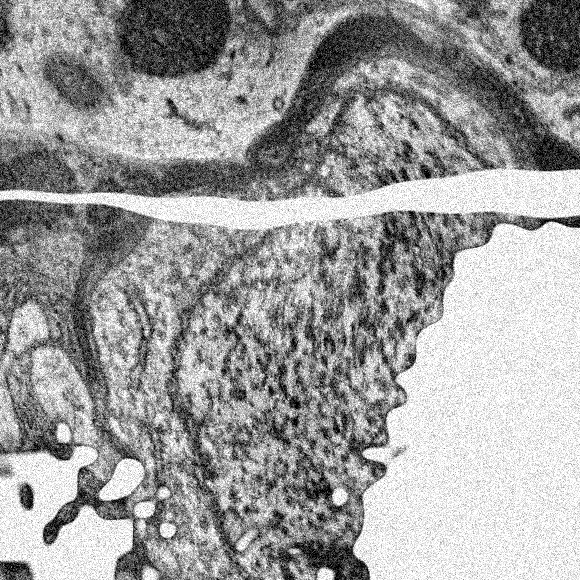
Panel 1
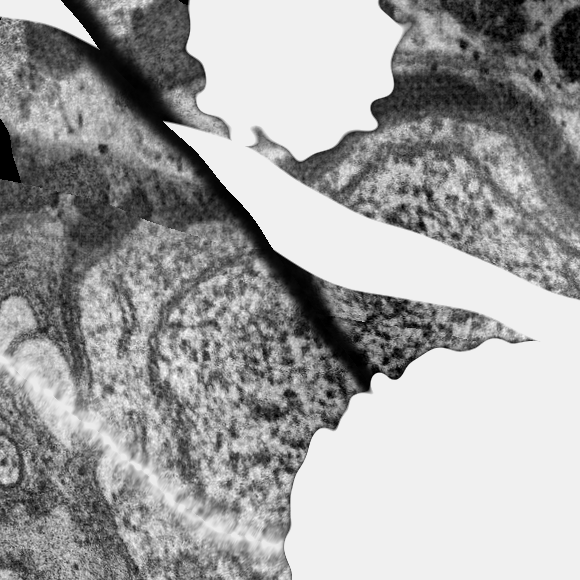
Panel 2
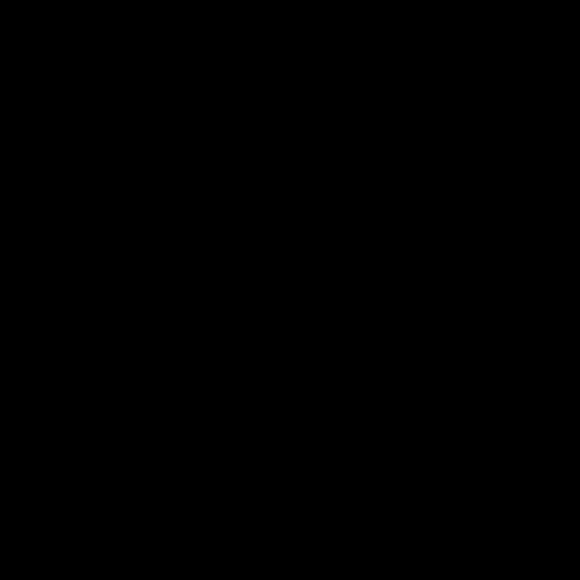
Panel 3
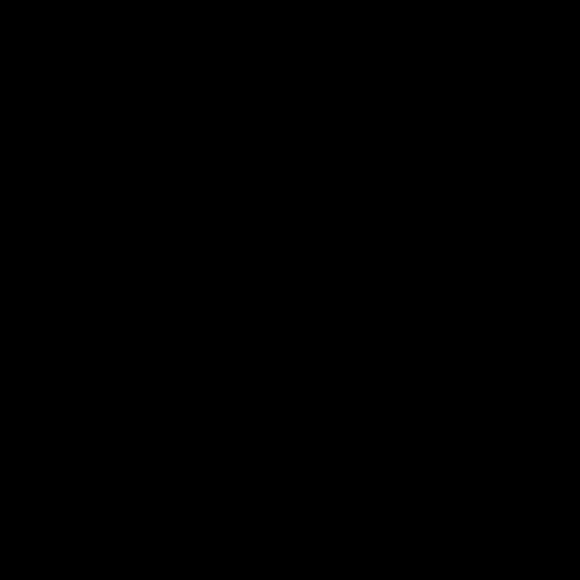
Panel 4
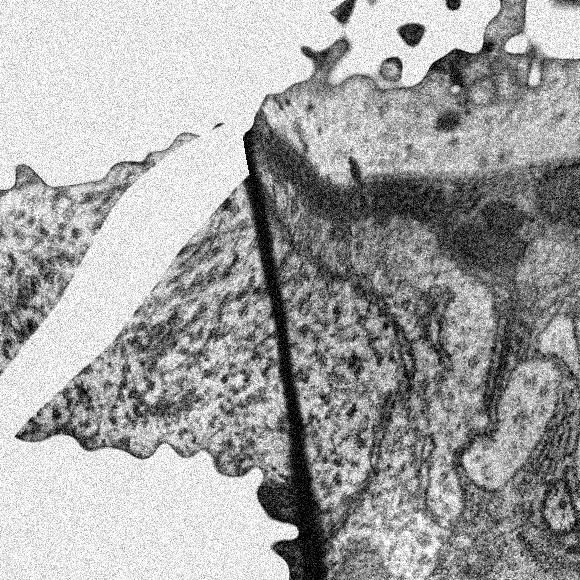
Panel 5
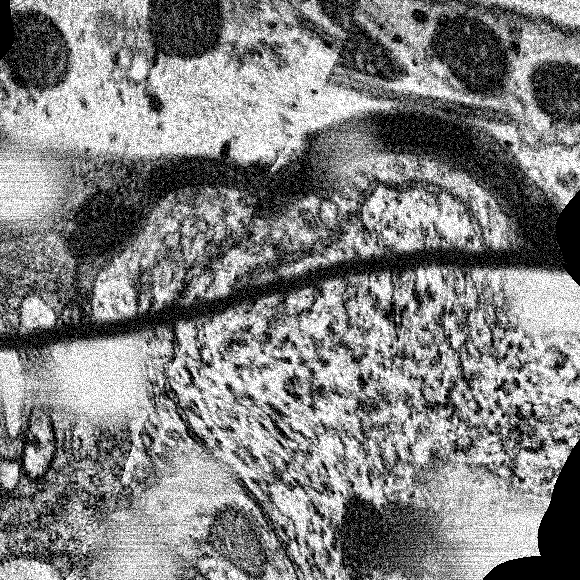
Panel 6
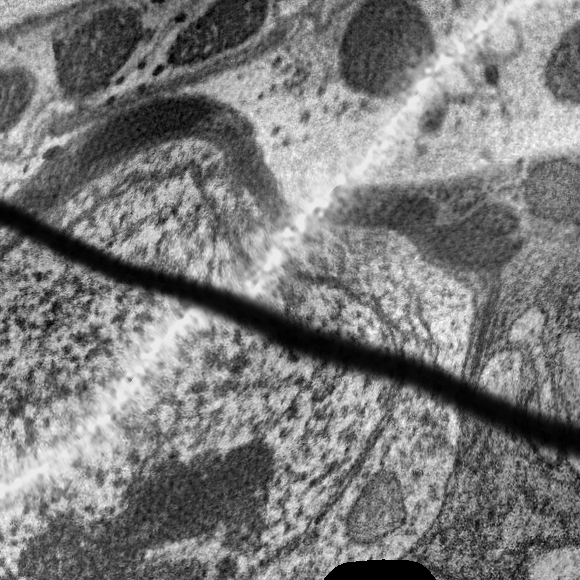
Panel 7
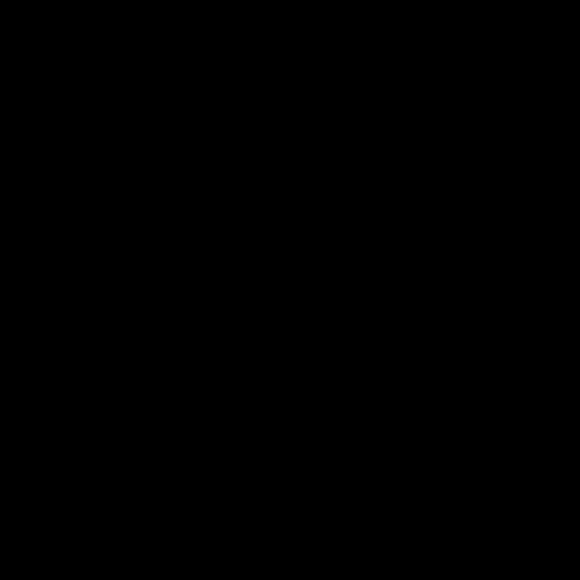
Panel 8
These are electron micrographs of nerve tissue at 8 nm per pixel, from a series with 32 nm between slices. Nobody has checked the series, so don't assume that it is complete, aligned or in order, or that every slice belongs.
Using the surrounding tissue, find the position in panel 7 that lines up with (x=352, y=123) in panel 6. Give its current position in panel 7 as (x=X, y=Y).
(x=220, y=107)

